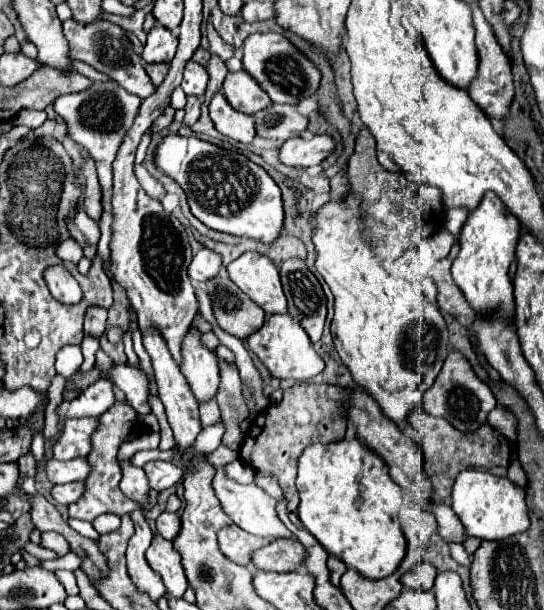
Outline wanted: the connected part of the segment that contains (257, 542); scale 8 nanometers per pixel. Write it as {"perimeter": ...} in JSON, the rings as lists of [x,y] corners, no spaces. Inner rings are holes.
{"perimeter":[[[230,525],[218,531],[218,543],[220,543],[220,551],[234,563],[238,565],[248,565],[250,563],[250,555],[268,545],[270,539],[266,537],[258,537],[258,535],[250,535],[248,531],[242,531],[238,525]]]}

